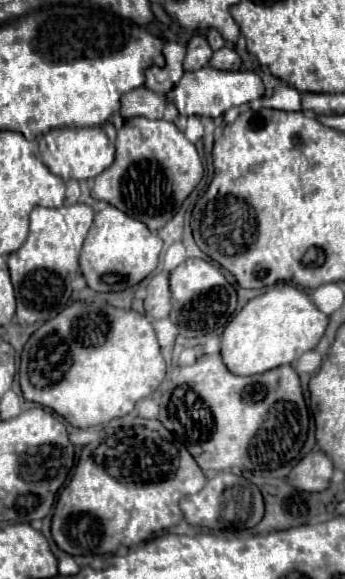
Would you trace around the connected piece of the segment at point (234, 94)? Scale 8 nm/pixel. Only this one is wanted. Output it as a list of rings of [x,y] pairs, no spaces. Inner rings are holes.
[[[211,65],[185,73],[183,79],[173,87],[171,93],[167,93],[167,101],[177,105],[181,115],[199,115],[199,117],[211,117],[217,119],[231,107],[239,107],[251,101],[257,101],[265,95],[265,85],[261,77],[253,71],[221,71]]]

